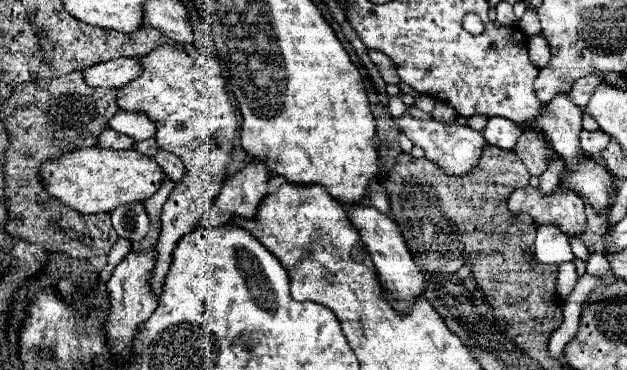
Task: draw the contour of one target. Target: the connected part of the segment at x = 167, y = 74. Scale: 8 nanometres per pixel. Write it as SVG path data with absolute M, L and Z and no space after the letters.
M163 44L157 52L141 56L139 62L143 64L143 72L131 84L117 90L119 108L139 110L149 116L149 120L157 126L155 140L159 148L175 154L183 162L185 176L179 184L187 188L173 188L161 210L161 236L157 244L159 260L151 278L153 294L159 296L173 246L181 236L195 228L197 220L215 202L215 196L225 182L237 132L237 116L225 90L225 78L219 64L209 56L199 54L193 46L183 48L181 44Z

